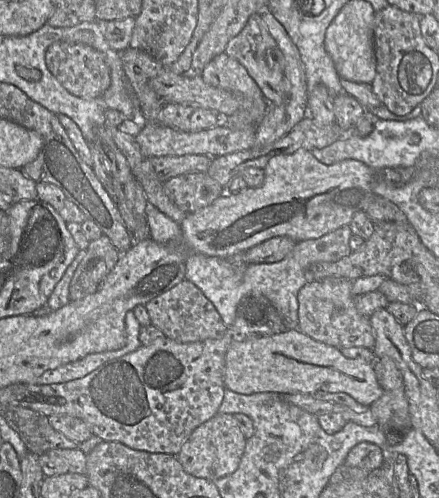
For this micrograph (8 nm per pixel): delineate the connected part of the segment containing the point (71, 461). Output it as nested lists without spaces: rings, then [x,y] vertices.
[[[79,448],[52,449],[39,456],[38,461],[45,477],[86,473],[87,455]]]

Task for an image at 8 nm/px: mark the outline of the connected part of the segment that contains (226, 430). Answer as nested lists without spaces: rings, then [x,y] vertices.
[[[217,413],[192,431],[183,442],[177,458],[188,474],[215,482],[237,469],[246,440],[233,414]]]

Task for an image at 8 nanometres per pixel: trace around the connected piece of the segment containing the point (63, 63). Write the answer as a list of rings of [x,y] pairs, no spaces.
[[[57,41],[46,50],[47,68],[57,80],[72,94],[83,98],[101,96],[111,84],[111,70],[106,56],[84,43]]]

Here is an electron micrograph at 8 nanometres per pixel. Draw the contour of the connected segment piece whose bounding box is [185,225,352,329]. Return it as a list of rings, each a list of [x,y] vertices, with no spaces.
[[[345,225],[317,239],[297,242],[292,251],[282,260],[274,263],[248,264],[233,267],[225,260],[199,253],[187,253],[185,279],[194,283],[214,305],[223,323],[233,324],[237,307],[242,298],[250,294],[265,296],[283,319],[286,329],[298,328],[298,292],[309,281],[308,267],[316,262],[336,262],[348,256],[352,250],[349,239],[350,225]]]

